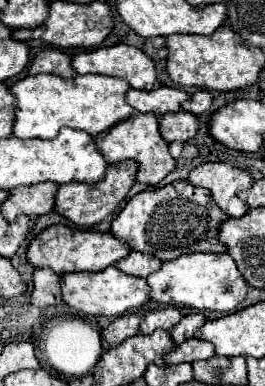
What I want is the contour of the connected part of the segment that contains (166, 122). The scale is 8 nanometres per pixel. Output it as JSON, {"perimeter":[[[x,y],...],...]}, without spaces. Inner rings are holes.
{"perimeter":[[[178,112],[160,120],[160,134],[166,142],[188,142],[198,134],[200,120],[190,112]]]}

